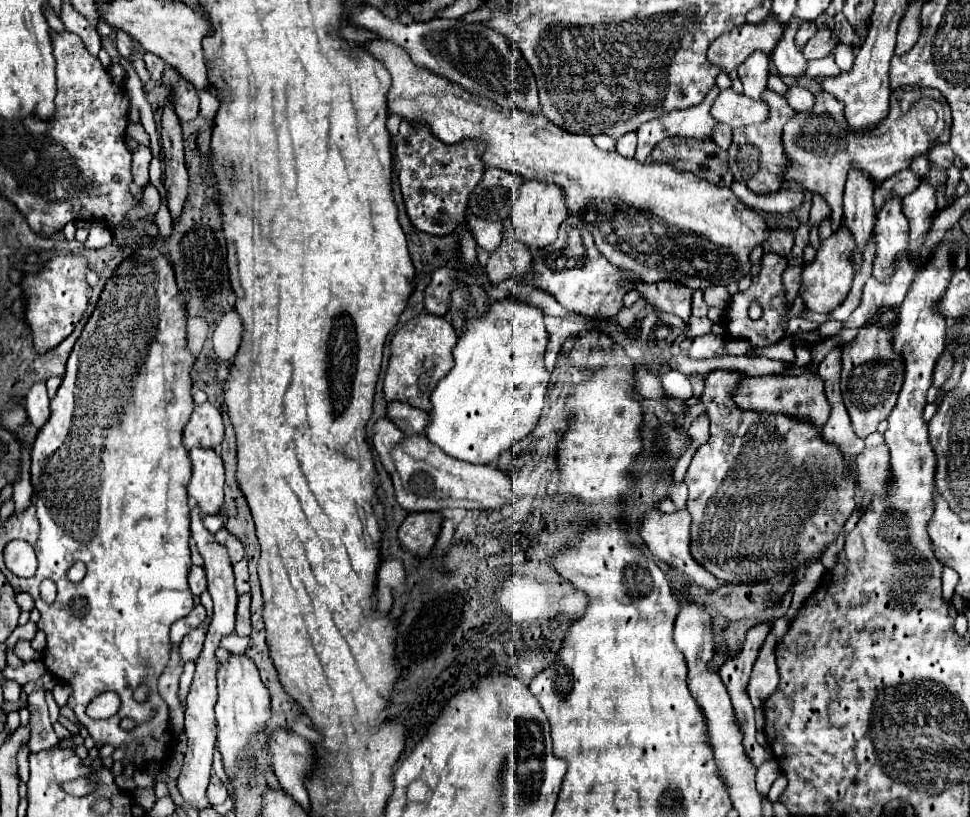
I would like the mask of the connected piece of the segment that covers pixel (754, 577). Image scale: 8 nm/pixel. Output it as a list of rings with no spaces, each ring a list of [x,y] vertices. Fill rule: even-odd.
[[[714,371],[704,385],[702,401],[708,407],[710,439],[698,447],[684,479],[688,485],[686,511],[692,515],[690,553],[698,565],[724,583],[776,583],[784,571],[818,557],[834,541],[856,507],[856,489],[842,453],[836,445],[822,441],[818,427],[786,415],[736,409],[728,391],[738,379],[740,375]]]

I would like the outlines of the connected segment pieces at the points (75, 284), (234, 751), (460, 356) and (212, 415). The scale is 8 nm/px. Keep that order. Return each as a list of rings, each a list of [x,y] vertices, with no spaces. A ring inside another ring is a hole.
[[[56,255],[42,267],[42,271],[26,275],[22,281],[26,295],[26,319],[32,329],[34,349],[38,353],[46,353],[48,349],[54,349],[54,345],[60,345],[80,323],[90,303],[90,285],[86,281],[88,271],[90,265],[82,255]]]
[[[230,655],[218,671],[218,701],[216,701],[216,727],[218,727],[218,751],[228,781],[236,781],[248,765],[256,761],[252,739],[256,739],[270,719],[270,697],[268,689],[260,681],[254,661],[246,655]]]
[[[516,297],[494,301],[482,319],[470,321],[454,347],[454,367],[438,381],[430,395],[432,409],[430,423],[426,427],[426,437],[430,443],[454,459],[476,465],[492,465],[516,441],[528,437],[540,419],[550,381],[544,367],[546,343],[548,333],[544,327],[544,313],[518,301]]]
[[[204,403],[194,407],[194,413],[184,429],[184,447],[190,451],[194,447],[214,449],[222,443],[224,425],[222,415],[212,403]]]

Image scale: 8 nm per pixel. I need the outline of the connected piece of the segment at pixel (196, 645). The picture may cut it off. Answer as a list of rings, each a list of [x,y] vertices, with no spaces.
[[[200,625],[198,629],[192,629],[192,631],[184,637],[184,641],[182,641],[182,645],[180,645],[182,663],[186,663],[186,661],[190,661],[190,659],[196,661],[196,657],[198,657],[200,651],[202,651],[202,645],[204,645],[206,631],[208,631],[208,627],[206,627],[206,625]]]

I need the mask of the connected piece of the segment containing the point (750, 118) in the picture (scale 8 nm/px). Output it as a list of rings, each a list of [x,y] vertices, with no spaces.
[[[732,87],[722,89],[716,97],[716,103],[710,109],[712,117],[732,129],[754,125],[766,119],[768,107],[764,101],[754,101],[746,95],[736,93]]]

